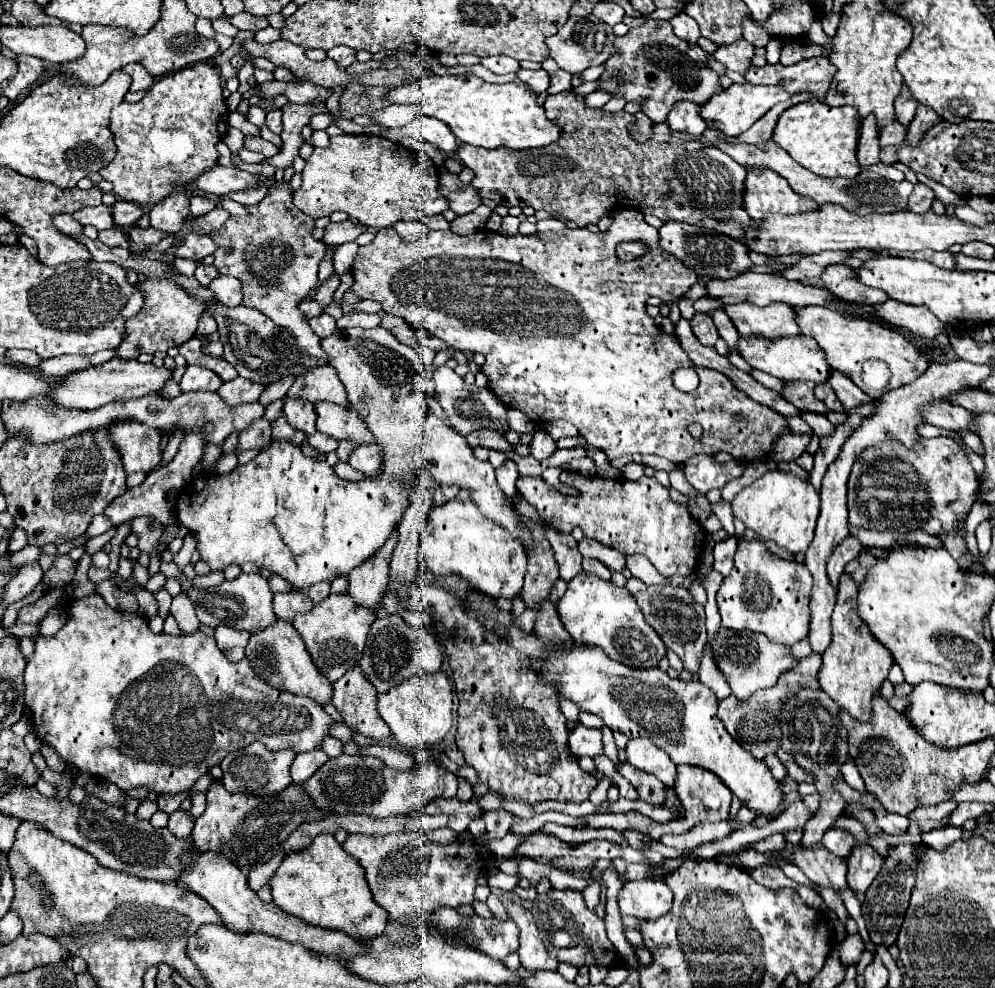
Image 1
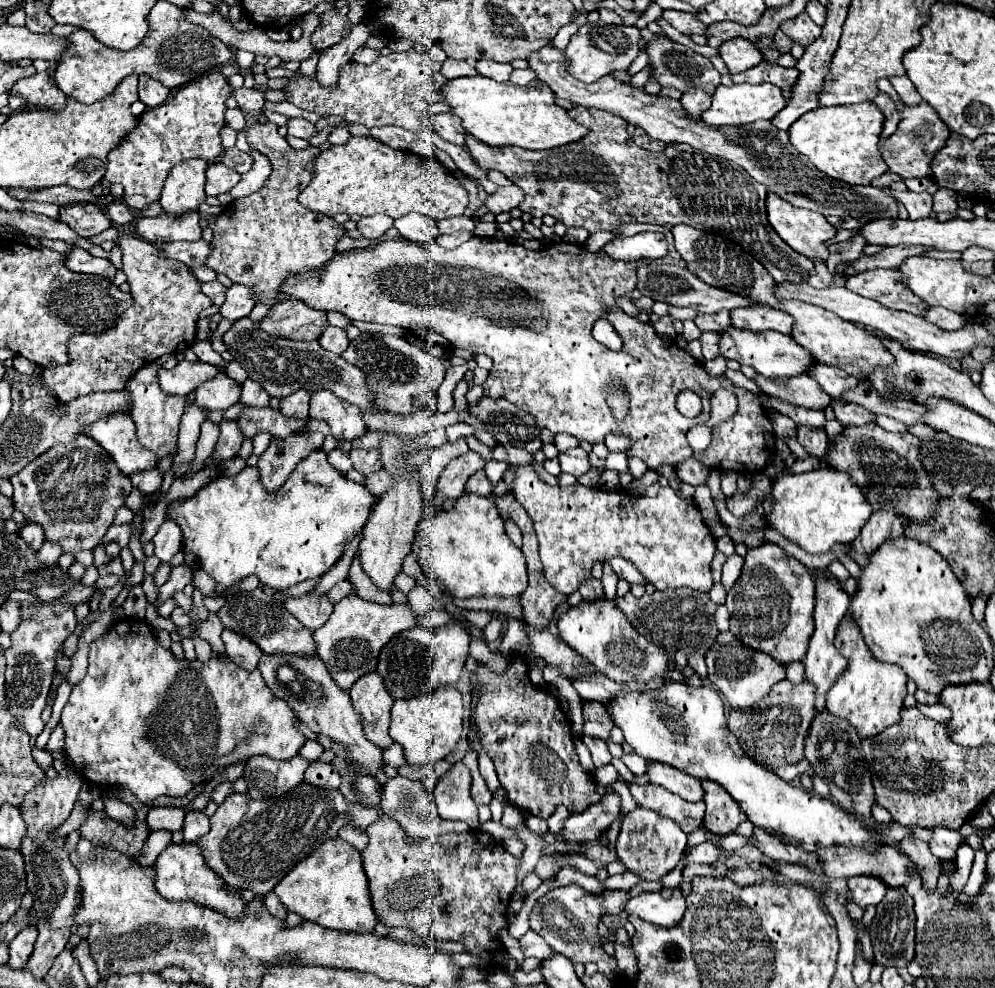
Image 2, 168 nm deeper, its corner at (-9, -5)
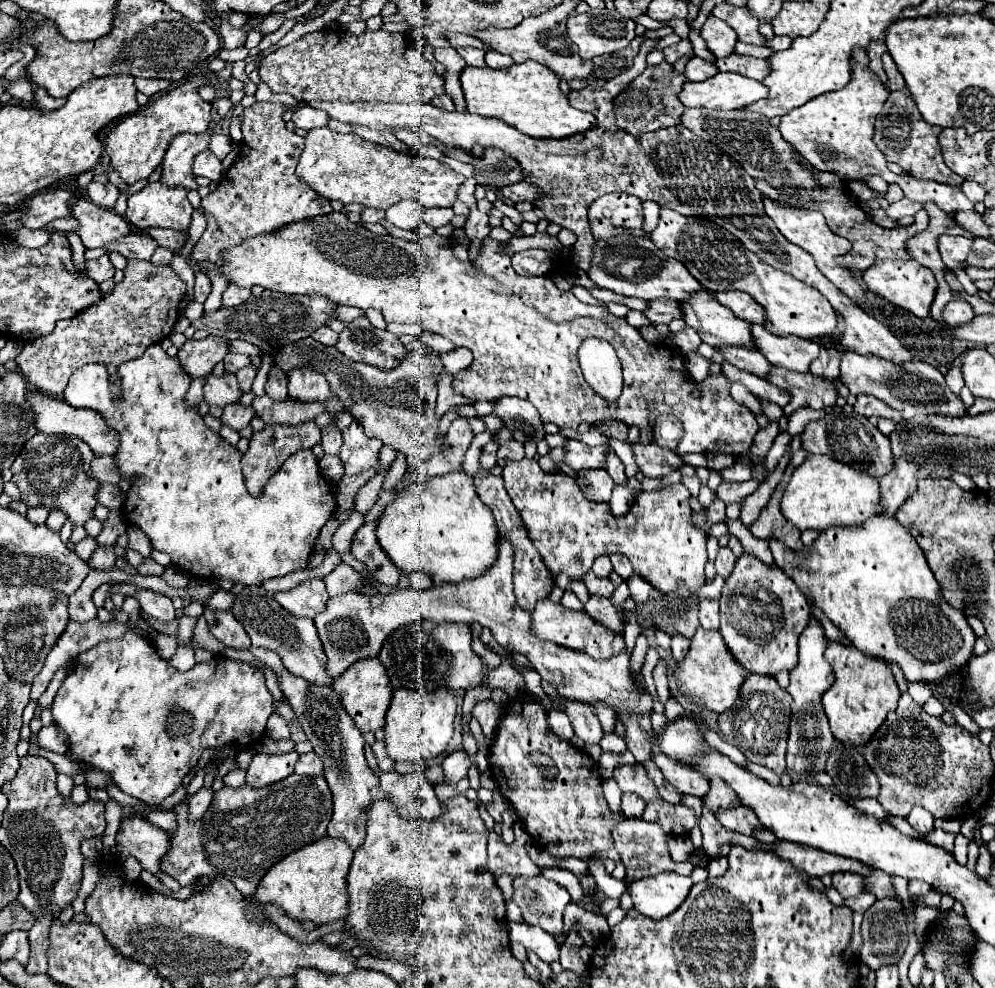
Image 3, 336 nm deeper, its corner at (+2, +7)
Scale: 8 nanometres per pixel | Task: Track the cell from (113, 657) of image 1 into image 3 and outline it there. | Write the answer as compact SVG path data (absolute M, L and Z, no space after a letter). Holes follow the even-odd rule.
M126 632L118 640L96 644L88 652L82 652L76 662L54 698L54 722L66 732L70 752L88 766L110 774L112 782L124 794L150 806L160 806L164 798L182 784L204 750L226 744L250 746L258 742L272 714L272 694L264 684L264 674L252 664L214 656L210 662L196 664L182 674L156 654L150 640L134 632Z

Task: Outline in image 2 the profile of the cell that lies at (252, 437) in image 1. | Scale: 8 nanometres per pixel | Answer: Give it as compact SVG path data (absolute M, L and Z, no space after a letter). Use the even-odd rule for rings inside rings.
M309 432L303 436L287 436L287 438L271 438L269 448L258 457L257 468L263 487L267 492L275 492L293 472L293 468L313 450L323 446L321 432Z

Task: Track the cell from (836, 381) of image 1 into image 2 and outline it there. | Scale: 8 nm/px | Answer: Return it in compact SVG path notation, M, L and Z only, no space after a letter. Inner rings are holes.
M817 364L813 370L811 370L811 376L819 382L819 386L825 388L825 392L831 396L831 398L841 398L847 390L855 388L859 382L855 380L855 376L851 374L845 374L843 370L837 370L837 368L831 368L831 366L825 366L825 364Z

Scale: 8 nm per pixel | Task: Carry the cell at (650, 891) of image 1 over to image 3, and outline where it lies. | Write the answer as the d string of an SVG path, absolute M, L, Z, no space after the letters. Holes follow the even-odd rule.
M664 872L660 876L650 876L648 880L636 880L628 888L628 894L640 914L652 920L662 920L686 900L690 888L692 880L688 876Z

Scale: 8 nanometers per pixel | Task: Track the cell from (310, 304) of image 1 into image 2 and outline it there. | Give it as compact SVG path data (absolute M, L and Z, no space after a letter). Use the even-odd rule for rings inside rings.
M285 300L271 308L259 326L291 340L317 340L327 326L327 316L323 310L313 310L301 300Z

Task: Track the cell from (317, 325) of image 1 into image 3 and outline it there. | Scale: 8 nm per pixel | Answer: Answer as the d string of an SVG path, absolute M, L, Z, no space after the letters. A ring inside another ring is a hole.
M328 326L318 328L318 330L312 334L312 338L314 338L316 342L324 344L324 346L336 346L336 342L338 342L338 334L336 334L334 330L330 330Z

